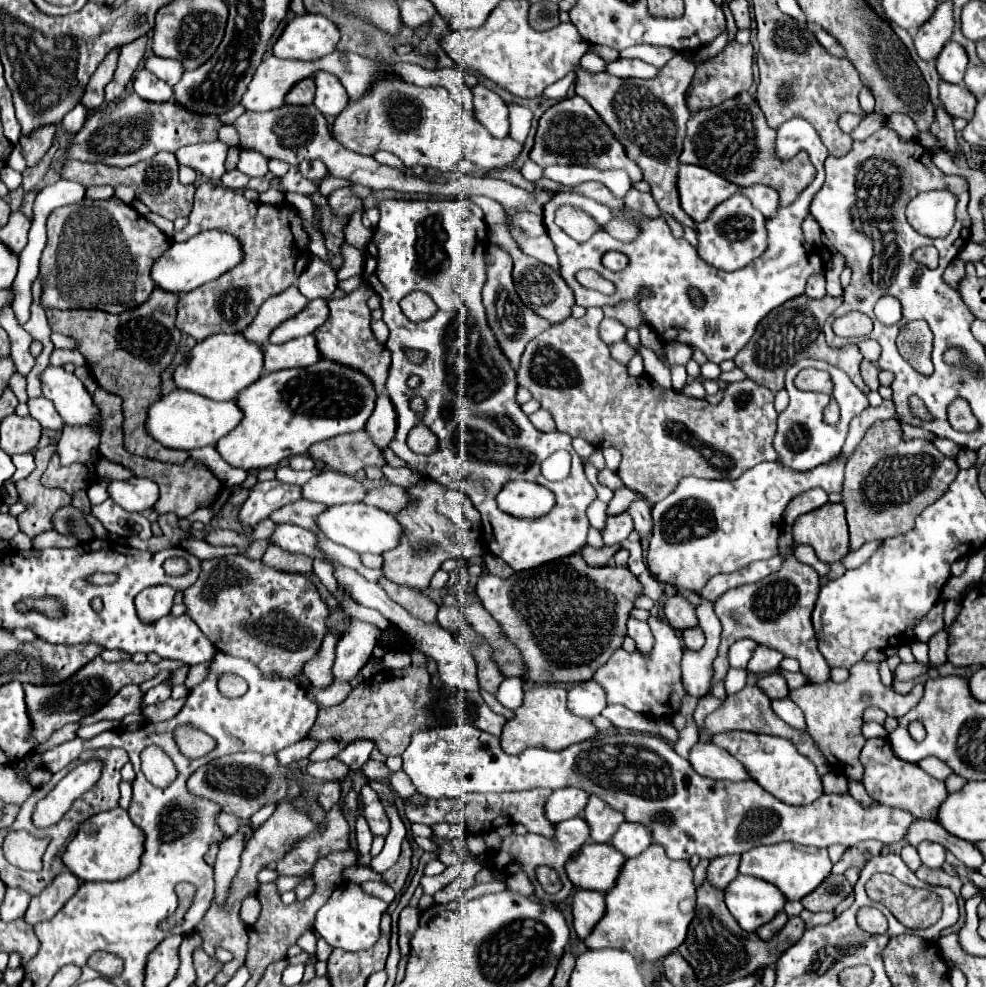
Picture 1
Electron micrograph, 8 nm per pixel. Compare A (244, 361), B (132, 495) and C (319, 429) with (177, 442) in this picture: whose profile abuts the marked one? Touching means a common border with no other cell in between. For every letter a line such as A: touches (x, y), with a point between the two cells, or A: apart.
A: touches (205, 396)
B: apart
C: touches (237, 424)

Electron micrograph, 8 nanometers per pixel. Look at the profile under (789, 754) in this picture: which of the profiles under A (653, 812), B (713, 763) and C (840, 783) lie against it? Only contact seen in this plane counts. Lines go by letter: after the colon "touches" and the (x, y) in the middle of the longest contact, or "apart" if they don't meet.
A: touches (783, 801)
B: touches (734, 757)
C: touches (822, 784)

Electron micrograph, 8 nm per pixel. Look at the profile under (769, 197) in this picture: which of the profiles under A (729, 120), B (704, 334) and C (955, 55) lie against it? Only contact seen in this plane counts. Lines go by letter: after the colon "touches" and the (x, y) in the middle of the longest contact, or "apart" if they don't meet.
A: touches (765, 185)
B: touches (776, 214)
C: apart

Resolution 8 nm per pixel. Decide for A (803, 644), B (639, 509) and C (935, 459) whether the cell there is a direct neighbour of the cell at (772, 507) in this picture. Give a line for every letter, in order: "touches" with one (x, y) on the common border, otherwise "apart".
A: touches (778, 538)
B: touches (653, 522)
C: touches (844, 476)

